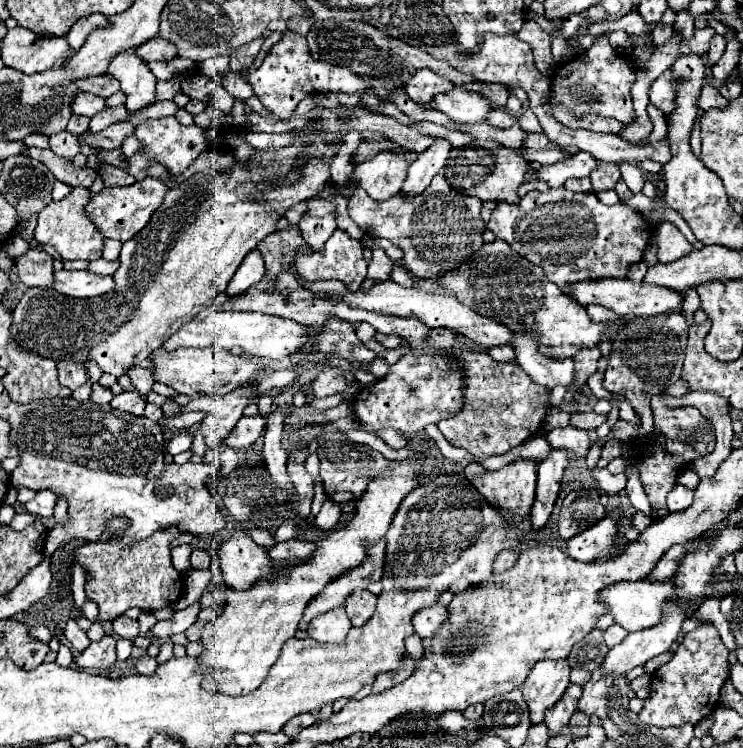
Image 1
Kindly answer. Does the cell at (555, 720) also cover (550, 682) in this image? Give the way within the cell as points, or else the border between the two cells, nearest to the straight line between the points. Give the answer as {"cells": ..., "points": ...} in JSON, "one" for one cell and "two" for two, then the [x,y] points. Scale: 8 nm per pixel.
{"cells":"two","points":[[545,723],[545,713],[548,711],[548,708],[554,706],[562,698],[571,683]]}

